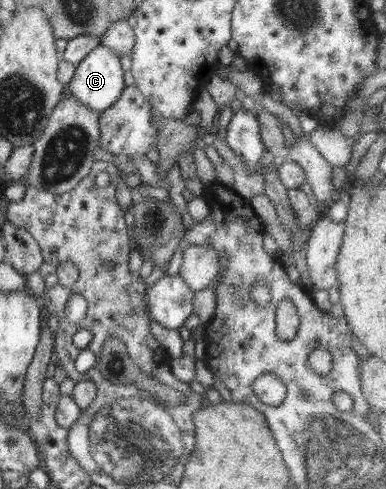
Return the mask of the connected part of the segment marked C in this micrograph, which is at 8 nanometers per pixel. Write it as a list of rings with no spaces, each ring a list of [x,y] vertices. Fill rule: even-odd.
[[[100,44],[78,63],[75,74],[67,85],[65,95],[77,98],[85,106],[89,106],[91,110],[95,110],[101,115],[117,101],[125,87],[120,58],[109,47]]]

